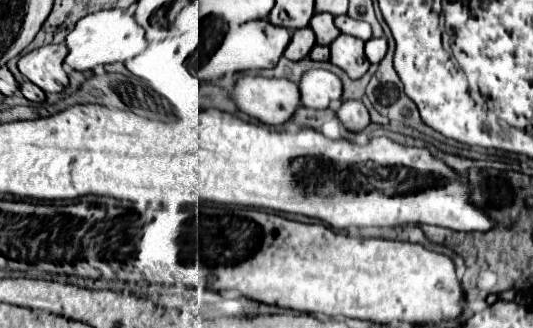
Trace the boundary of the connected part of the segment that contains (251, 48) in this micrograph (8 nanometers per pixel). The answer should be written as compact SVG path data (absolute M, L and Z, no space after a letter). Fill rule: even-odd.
M257 19L257 21L237 25L237 27L229 27L229 31L225 33L225 39L221 39L221 47L217 47L217 51L209 57L209 63L205 63L205 67L201 67L197 75L203 81L211 81L227 73L275 67L289 41L291 41L289 31L285 27L277 27L269 23L267 19Z

